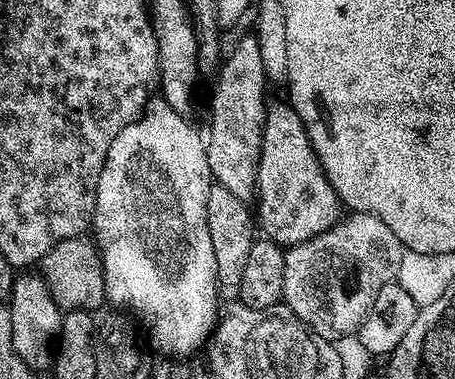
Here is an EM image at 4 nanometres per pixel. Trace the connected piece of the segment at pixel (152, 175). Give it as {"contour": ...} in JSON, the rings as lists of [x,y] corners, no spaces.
{"contour":[[[151,100],[148,108],[137,121],[112,139],[112,147],[106,156],[104,167],[100,171],[98,190],[96,191],[96,203],[94,204],[94,220],[92,222],[92,237],[102,255],[102,270],[104,271],[104,287],[106,288],[107,302],[114,305],[131,305],[138,309],[142,317],[146,317],[146,325],[150,328],[150,337],[158,349],[166,353],[194,353],[207,344],[208,338],[220,316],[220,286],[216,275],[216,255],[212,255],[212,239],[208,239],[208,191],[212,184],[210,168],[208,167],[208,155],[206,154],[206,142],[203,134],[198,134],[192,126],[186,122],[183,114],[177,113],[165,100]]]}

